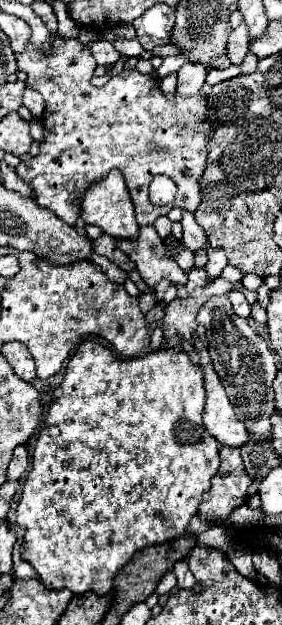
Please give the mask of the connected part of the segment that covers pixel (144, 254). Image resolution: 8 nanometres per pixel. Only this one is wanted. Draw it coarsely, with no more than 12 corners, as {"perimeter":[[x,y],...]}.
{"perimeter":[[153,227],[117,245],[135,261],[141,279],[187,283],[187,273],[165,255]]}

